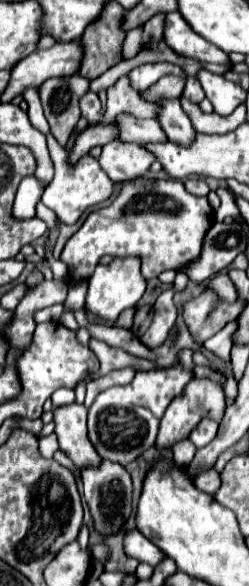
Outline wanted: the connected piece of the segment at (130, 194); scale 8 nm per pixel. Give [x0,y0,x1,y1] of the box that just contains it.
[60,177,214,281]

